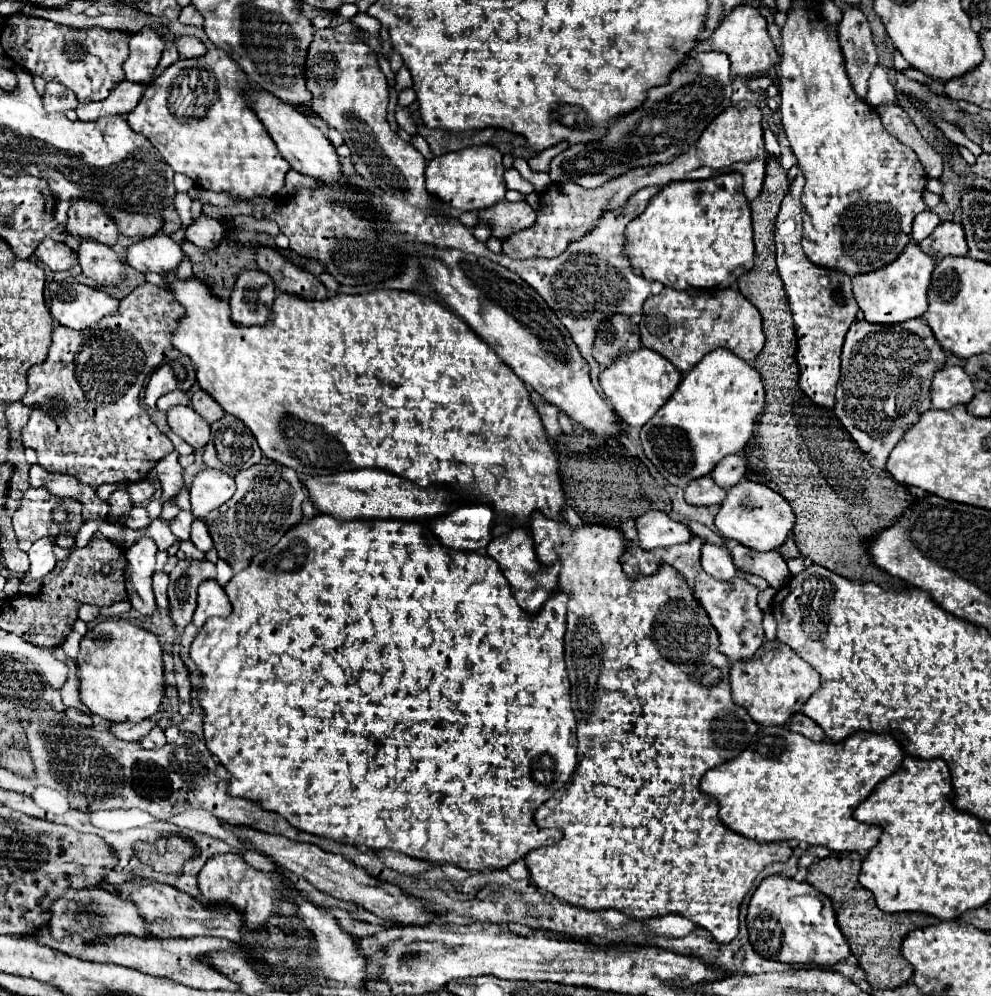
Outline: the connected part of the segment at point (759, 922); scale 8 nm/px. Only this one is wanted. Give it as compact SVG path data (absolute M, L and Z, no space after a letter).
M767 876L759 884L759 888L755 890L755 894L749 900L747 930L749 930L749 940L755 948L755 952L769 960L779 960L779 962L787 962L787 964L833 966L837 962L847 960L847 956L851 954L845 936L839 932L837 914L831 906L831 900L827 896L823 896L819 890L815 890L811 884L795 882L785 876Z

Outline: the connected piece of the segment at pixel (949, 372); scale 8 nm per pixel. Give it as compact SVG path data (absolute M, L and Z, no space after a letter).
M959 366L941 368L931 380L931 404L935 410L949 410L955 404L967 404L975 396L971 378Z

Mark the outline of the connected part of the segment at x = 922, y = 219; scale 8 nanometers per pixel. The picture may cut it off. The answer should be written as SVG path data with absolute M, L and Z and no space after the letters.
M925 210L921 212L919 216L915 216L915 222L913 222L913 240L921 242L925 240L943 220L939 218L939 214L931 212L931 210Z

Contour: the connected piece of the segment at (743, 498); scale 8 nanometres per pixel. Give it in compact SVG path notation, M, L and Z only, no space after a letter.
M743 480L741 484L735 484L727 490L727 498L723 500L719 514L715 516L715 526L725 538L733 538L757 552L769 552L779 550L781 544L793 534L795 512L781 494L759 482Z

